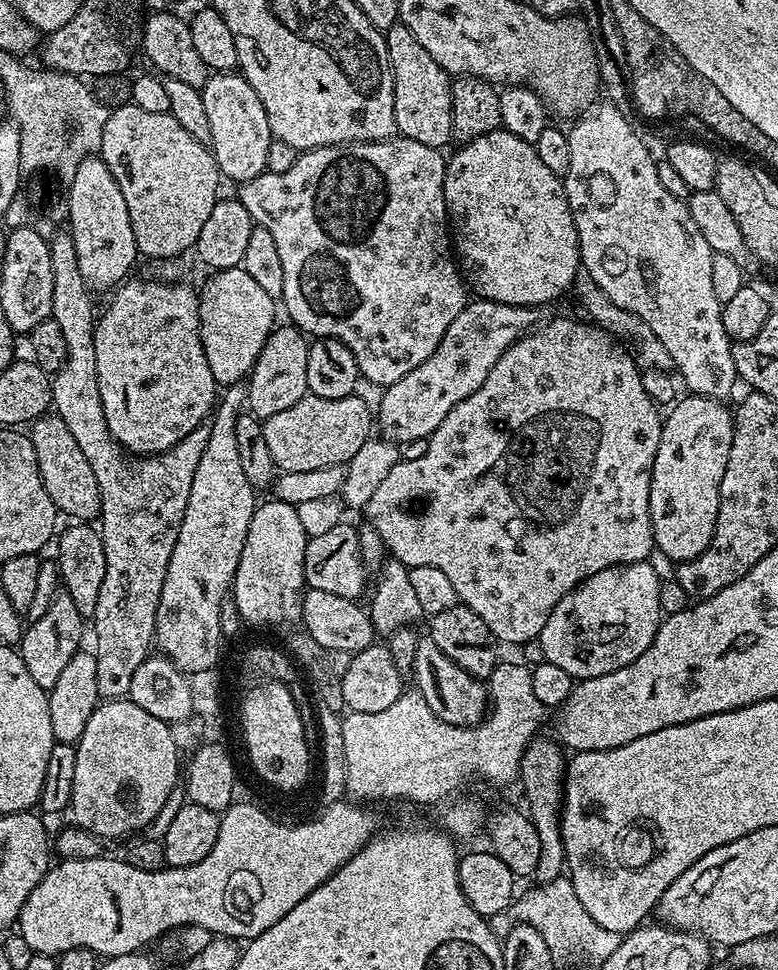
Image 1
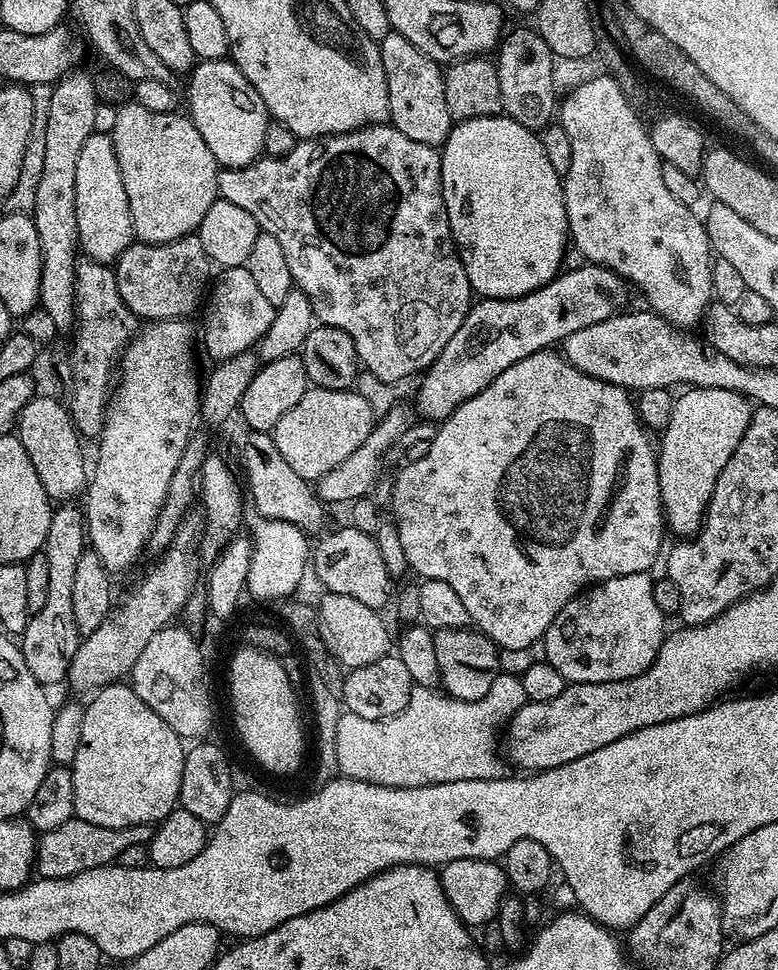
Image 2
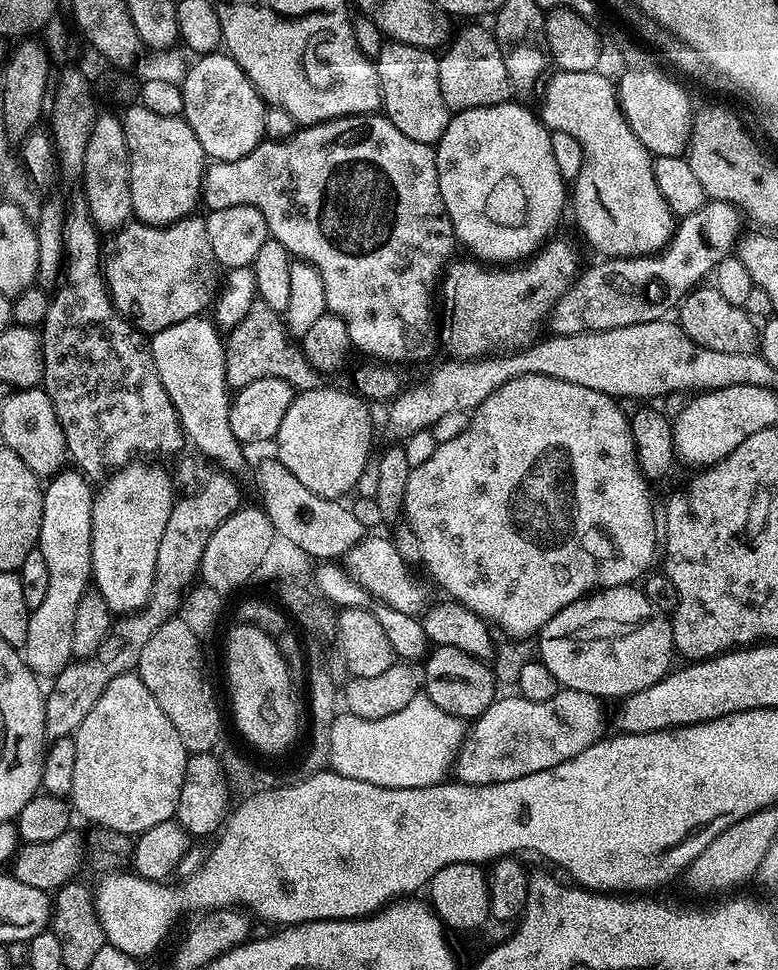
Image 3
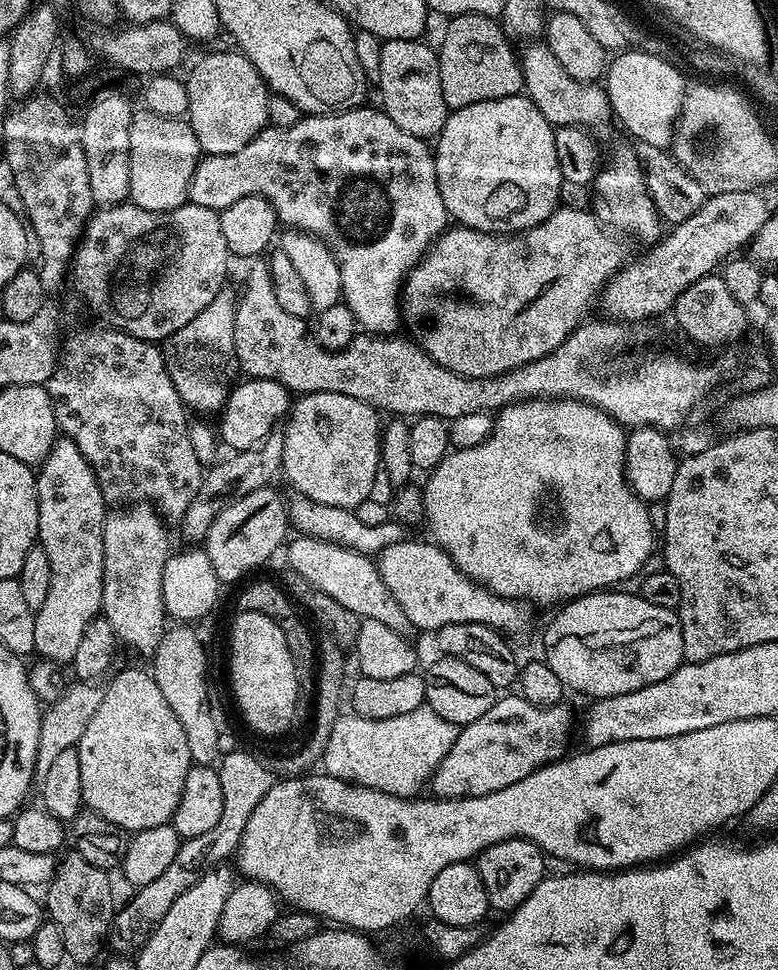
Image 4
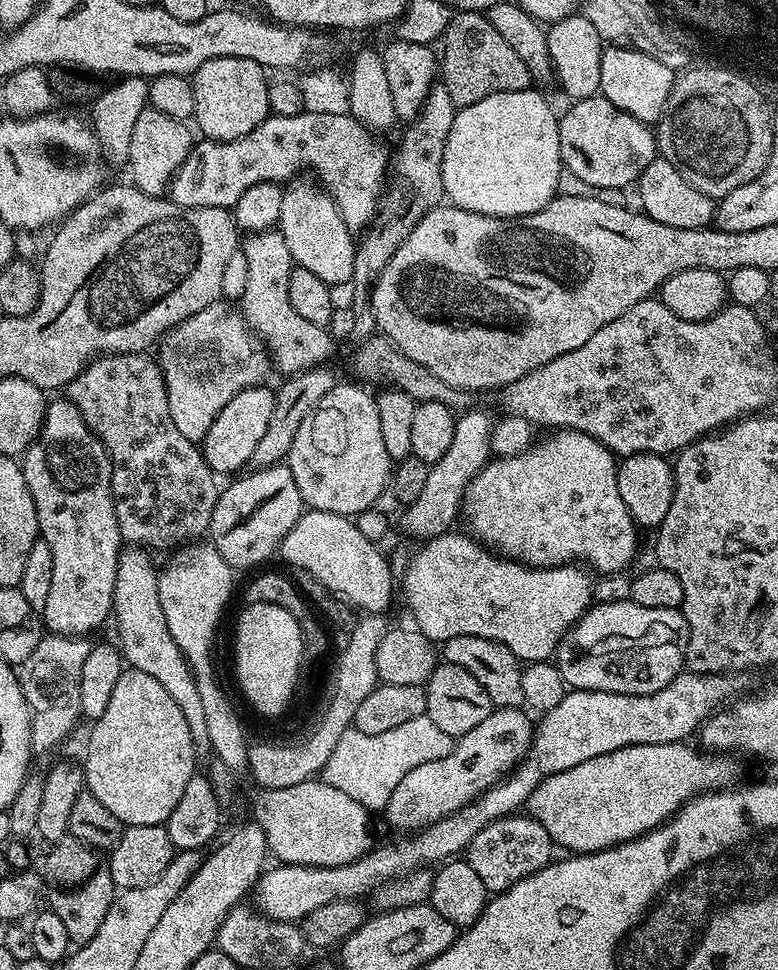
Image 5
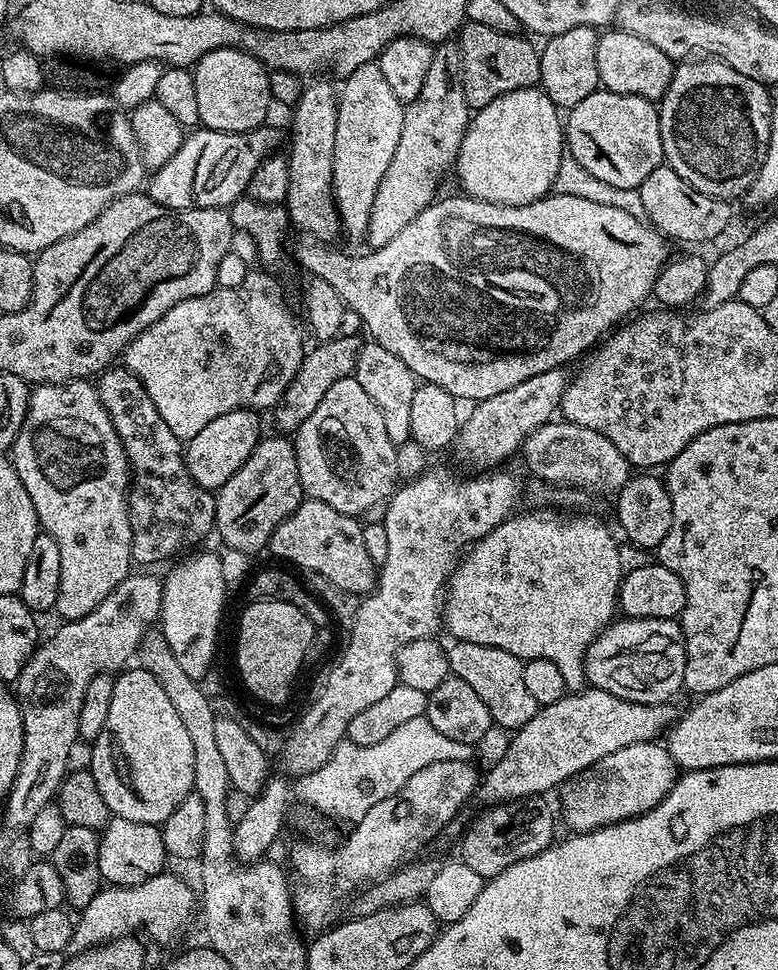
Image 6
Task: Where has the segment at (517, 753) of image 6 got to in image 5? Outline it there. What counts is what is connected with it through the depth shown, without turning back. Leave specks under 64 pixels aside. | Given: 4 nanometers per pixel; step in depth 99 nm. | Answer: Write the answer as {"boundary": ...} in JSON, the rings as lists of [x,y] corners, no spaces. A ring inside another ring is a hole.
{"boundary":[[[681,670],[666,686],[662,686],[662,690],[654,694],[631,696],[594,690],[569,690],[562,702],[554,706],[554,710],[539,717],[534,728],[532,746],[520,765],[474,802],[429,828],[405,835],[400,838],[404,840],[397,844],[373,847],[367,855],[360,856],[350,864],[311,868],[301,864],[277,863],[276,868],[265,867],[254,889],[255,907],[271,920],[300,922],[318,906],[335,900],[356,900],[370,884],[374,886],[425,866],[436,866],[459,857],[467,849],[474,834],[478,834],[478,830],[485,828],[492,820],[500,820],[503,816],[523,809],[530,794],[547,776],[562,774],[562,770],[570,770],[578,766],[578,762],[590,762],[590,758],[610,754],[610,750],[687,741],[688,735],[691,732],[693,735],[713,712],[725,707],[726,701],[733,695],[732,680],[733,677],[728,674],[701,676],[698,672]]]}

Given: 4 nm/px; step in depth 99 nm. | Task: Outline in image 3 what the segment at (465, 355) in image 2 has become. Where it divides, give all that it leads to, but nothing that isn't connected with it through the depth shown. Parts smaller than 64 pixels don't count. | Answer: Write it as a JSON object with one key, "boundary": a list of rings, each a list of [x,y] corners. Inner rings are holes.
{"boundary":[[[709,200],[702,210],[683,217],[677,223],[672,241],[663,252],[651,256],[601,259],[601,264],[586,269],[584,273],[581,271],[556,297],[547,317],[552,327],[549,329],[555,335],[569,336],[665,319],[668,311],[671,308],[673,311],[703,281],[700,280],[703,276],[704,279],[711,277],[716,264],[733,251],[740,220],[742,213],[734,205]]]}

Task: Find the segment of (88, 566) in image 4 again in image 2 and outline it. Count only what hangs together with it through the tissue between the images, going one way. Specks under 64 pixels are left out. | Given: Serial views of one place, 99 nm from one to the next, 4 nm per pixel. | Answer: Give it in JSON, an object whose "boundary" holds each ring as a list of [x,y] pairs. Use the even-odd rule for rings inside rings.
{"boundary":[[[72,502],[61,503],[50,518],[50,530],[46,534],[46,542],[42,549],[46,554],[50,574],[46,602],[42,610],[32,613],[26,630],[18,640],[20,653],[24,655],[26,666],[30,666],[30,674],[34,674],[36,681],[45,686],[65,683],[68,667],[82,639],[74,622],[72,594],[74,569],[78,566],[78,558],[86,551],[86,521],[83,511],[74,505]]]}

